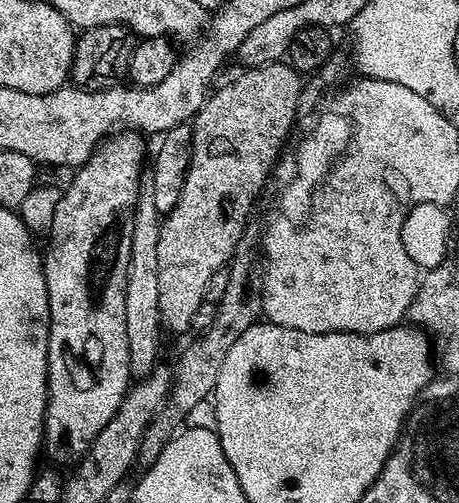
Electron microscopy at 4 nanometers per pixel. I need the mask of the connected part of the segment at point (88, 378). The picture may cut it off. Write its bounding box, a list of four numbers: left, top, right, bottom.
[42,130,145,461]

